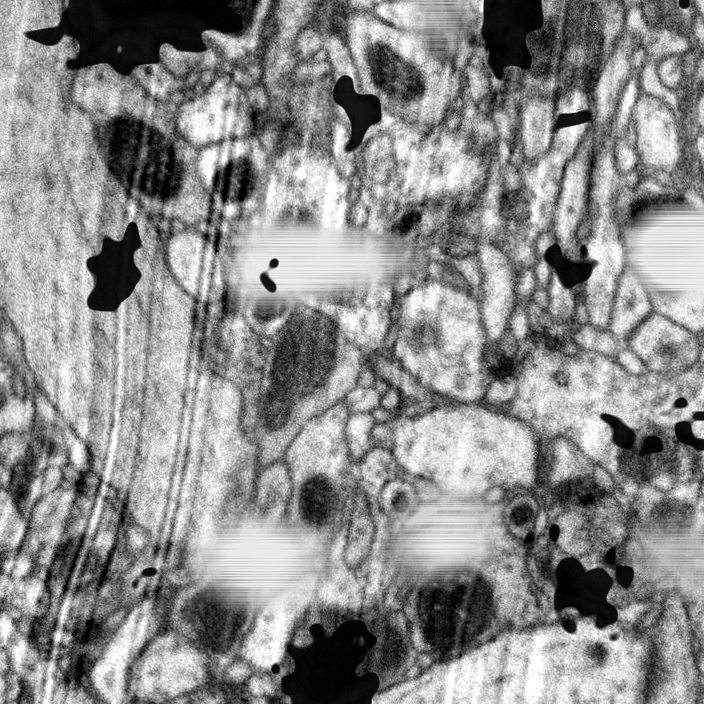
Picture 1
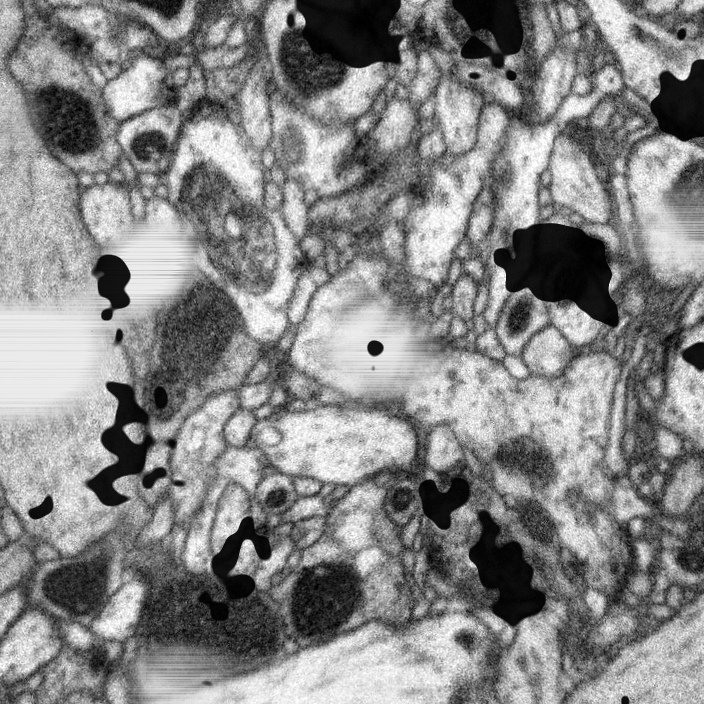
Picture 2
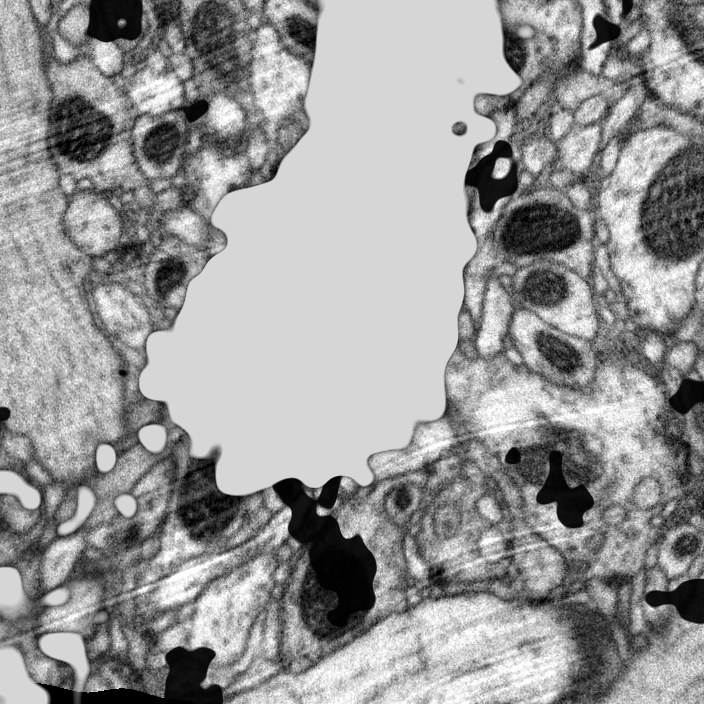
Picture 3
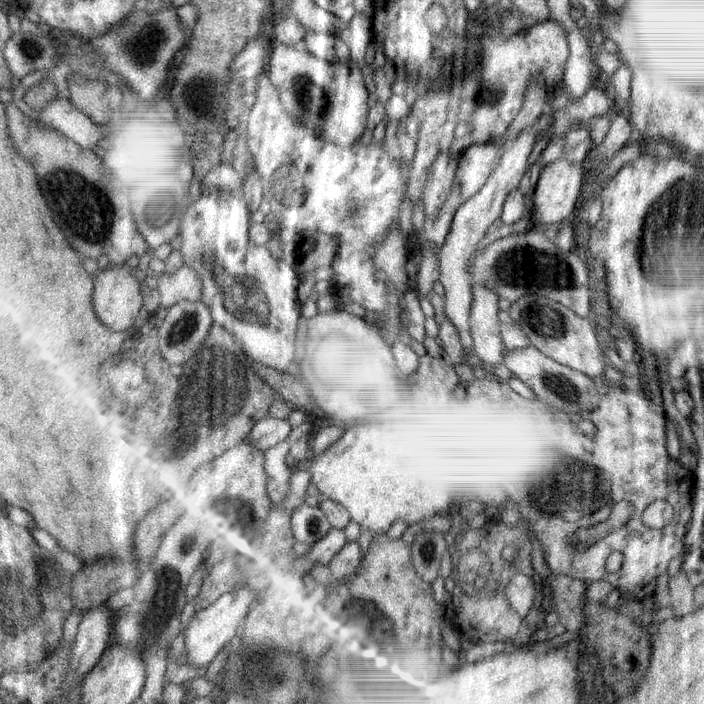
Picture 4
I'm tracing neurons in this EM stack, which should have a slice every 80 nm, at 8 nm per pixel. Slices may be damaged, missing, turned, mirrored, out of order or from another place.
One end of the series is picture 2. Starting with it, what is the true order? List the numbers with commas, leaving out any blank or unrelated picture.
2, 1, 4, 3

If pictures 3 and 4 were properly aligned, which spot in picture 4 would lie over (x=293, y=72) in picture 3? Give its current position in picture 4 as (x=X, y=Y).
(x=295, y=129)

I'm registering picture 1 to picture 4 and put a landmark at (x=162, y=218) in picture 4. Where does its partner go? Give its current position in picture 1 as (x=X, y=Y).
(x=246, y=193)

